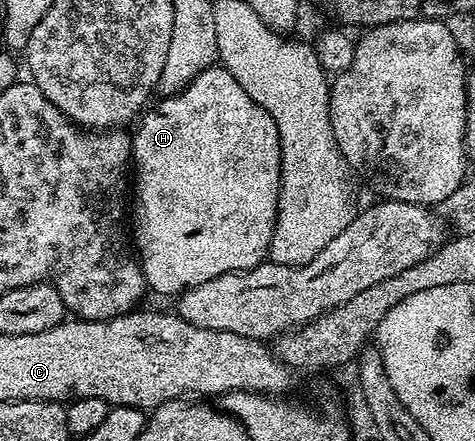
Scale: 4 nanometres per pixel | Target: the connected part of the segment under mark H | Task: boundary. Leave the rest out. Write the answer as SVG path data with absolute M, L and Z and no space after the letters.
M222 67L201 71L189 87L154 105L142 114L139 130L133 133L133 245L141 257L143 252L146 284L159 293L178 295L217 275L264 264L271 252L281 179L277 123L269 119L269 111L257 107Z

